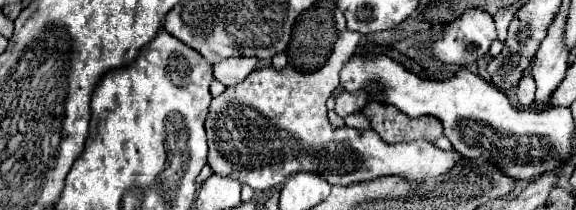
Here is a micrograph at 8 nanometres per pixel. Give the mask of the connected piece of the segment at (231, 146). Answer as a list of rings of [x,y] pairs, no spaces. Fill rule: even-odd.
[[[342,31],[338,41],[334,43],[334,51],[326,65],[314,73],[302,73],[292,65],[276,71],[272,67],[254,69],[242,83],[226,87],[224,93],[212,99],[210,103],[210,117],[206,119],[206,137],[208,137],[208,165],[214,173],[238,179],[240,183],[248,183],[254,191],[270,191],[284,183],[284,177],[298,173],[298,171],[312,171],[322,175],[326,181],[368,181],[384,175],[402,175],[408,179],[437,178],[445,175],[458,163],[460,155],[454,151],[442,151],[428,143],[426,139],[416,139],[410,143],[388,145],[384,143],[376,131],[356,131],[352,127],[332,127],[328,121],[326,101],[334,89],[340,87],[338,73],[342,65],[354,55],[364,35]]]

